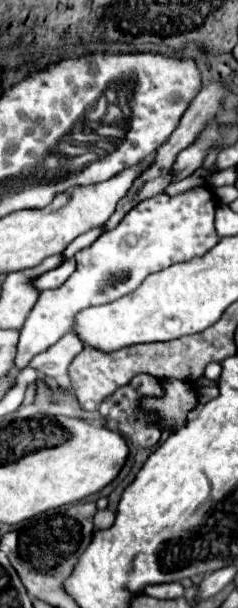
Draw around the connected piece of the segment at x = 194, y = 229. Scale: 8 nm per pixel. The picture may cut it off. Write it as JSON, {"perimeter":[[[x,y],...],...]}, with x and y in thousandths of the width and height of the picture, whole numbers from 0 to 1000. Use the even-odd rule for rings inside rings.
{"perimeter":[[[836,309],[735,326],[660,319],[534,349],[492,375],[424,385],[382,405],[332,411],[315,418],[324,444],[298,457],[231,477],[172,480],[155,500],[122,513],[71,566],[71,605],[105,605],[147,582],[181,579],[265,549],[298,546],[315,520],[340,510],[500,493],[592,470],[618,454],[878,414],[920,398],[895,375],[903,339],[912,326],[878,309]]]}

